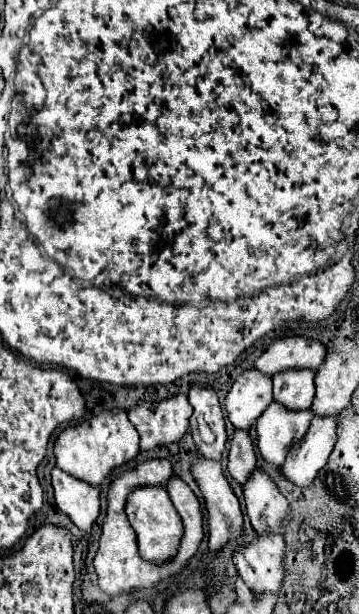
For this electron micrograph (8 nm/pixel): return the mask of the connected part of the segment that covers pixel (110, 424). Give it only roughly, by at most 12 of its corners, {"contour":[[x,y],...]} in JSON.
{"contour":[[114,407],[64,429],[56,465],[100,485],[136,457],[138,431]]}

